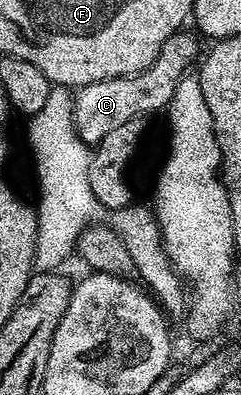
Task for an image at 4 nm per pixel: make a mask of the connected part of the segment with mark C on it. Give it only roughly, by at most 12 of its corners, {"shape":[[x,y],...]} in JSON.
{"shape":[[176,31],[156,62],[73,93],[74,129],[96,146],[169,109],[199,37]]}

